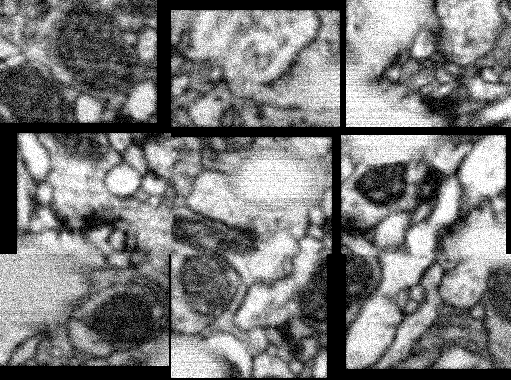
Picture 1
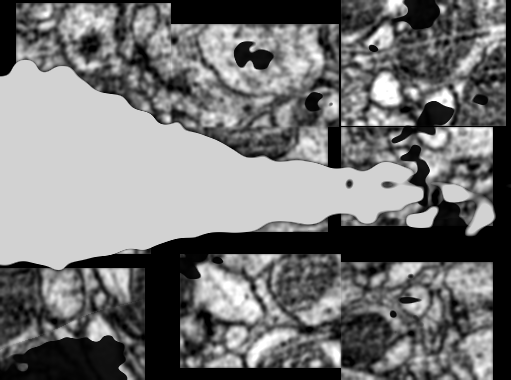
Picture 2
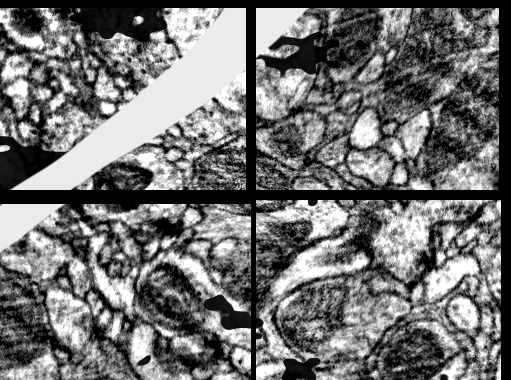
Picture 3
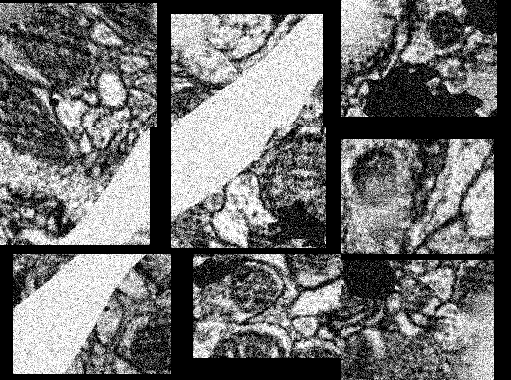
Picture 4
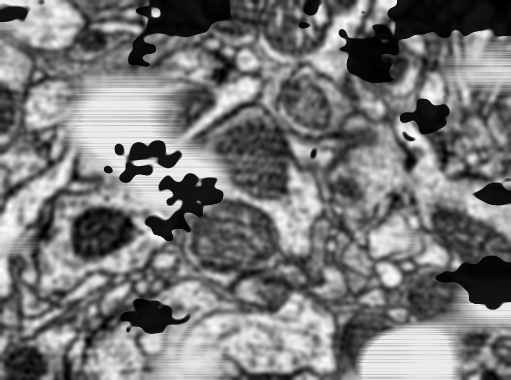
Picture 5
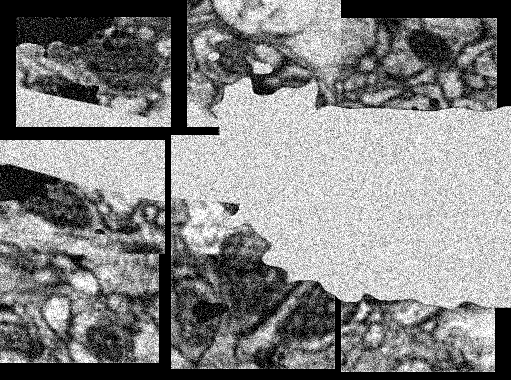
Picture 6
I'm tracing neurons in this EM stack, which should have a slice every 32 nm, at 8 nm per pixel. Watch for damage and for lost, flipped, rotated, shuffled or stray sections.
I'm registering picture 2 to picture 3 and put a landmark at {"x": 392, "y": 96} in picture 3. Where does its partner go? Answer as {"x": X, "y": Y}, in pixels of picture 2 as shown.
{"x": 408, "y": 65}

